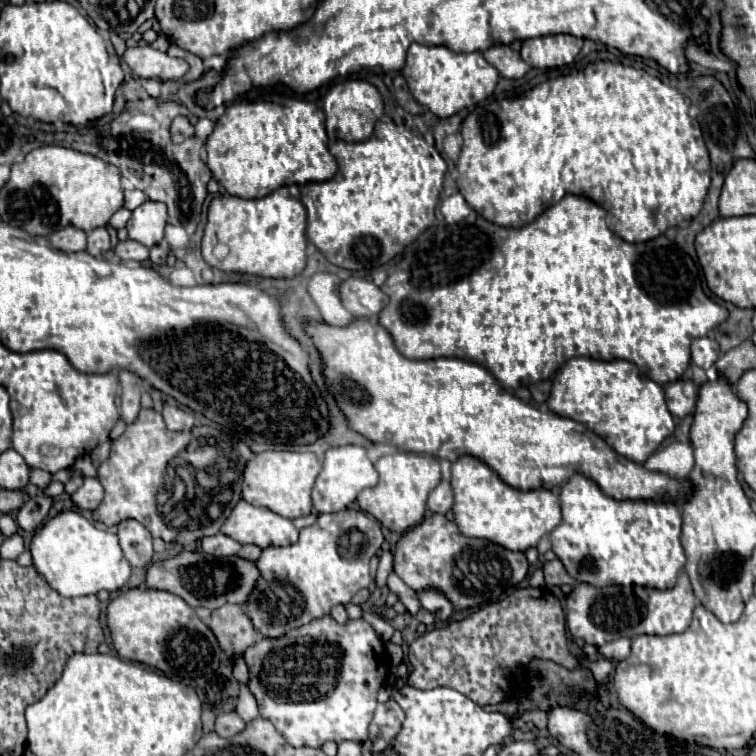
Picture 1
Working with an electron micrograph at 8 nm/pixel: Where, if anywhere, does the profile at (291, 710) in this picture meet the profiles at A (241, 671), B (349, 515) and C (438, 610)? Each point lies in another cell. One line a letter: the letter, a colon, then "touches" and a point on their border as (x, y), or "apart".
A: touches (248, 670)
B: touches (295, 628)
C: apart

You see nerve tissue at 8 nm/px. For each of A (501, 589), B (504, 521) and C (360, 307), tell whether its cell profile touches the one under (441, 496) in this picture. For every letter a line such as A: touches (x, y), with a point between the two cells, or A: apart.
A: touches (436, 513)
B: touches (452, 492)
C: apart

